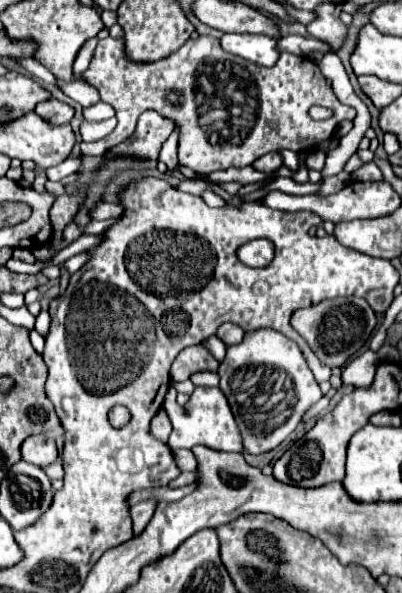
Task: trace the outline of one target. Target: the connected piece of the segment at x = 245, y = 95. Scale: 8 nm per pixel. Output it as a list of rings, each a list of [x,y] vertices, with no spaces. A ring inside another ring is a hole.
[[[107,36],[105,40],[99,40],[91,64],[81,74],[81,78],[99,90],[101,100],[115,108],[119,120],[117,128],[107,138],[97,140],[93,144],[81,142],[79,148],[83,156],[103,156],[107,150],[127,140],[135,132],[135,124],[145,110],[155,110],[179,128],[179,144],[177,144],[179,164],[205,174],[215,170],[225,170],[231,166],[235,168],[249,166],[267,152],[279,152],[279,150],[311,152],[319,146],[319,142],[329,140],[333,136],[339,122],[355,118],[355,110],[337,100],[331,86],[327,86],[327,80],[321,74],[319,66],[315,66],[309,58],[283,52],[275,66],[265,68],[251,64],[249,60],[243,60],[239,56],[227,54],[221,48],[219,38],[213,36],[199,36],[197,40],[189,40],[179,52],[147,64],[127,62],[123,52],[123,40]],[[311,106],[331,108],[333,116],[327,120],[313,120],[309,116]]]

